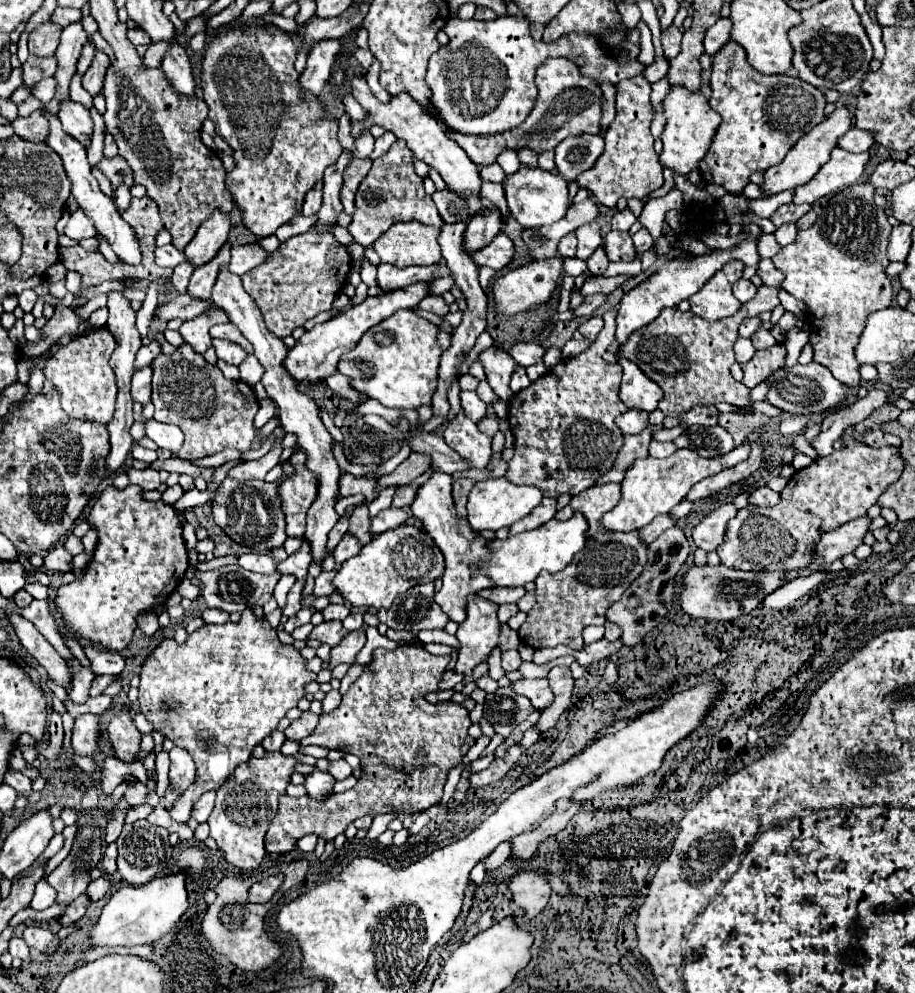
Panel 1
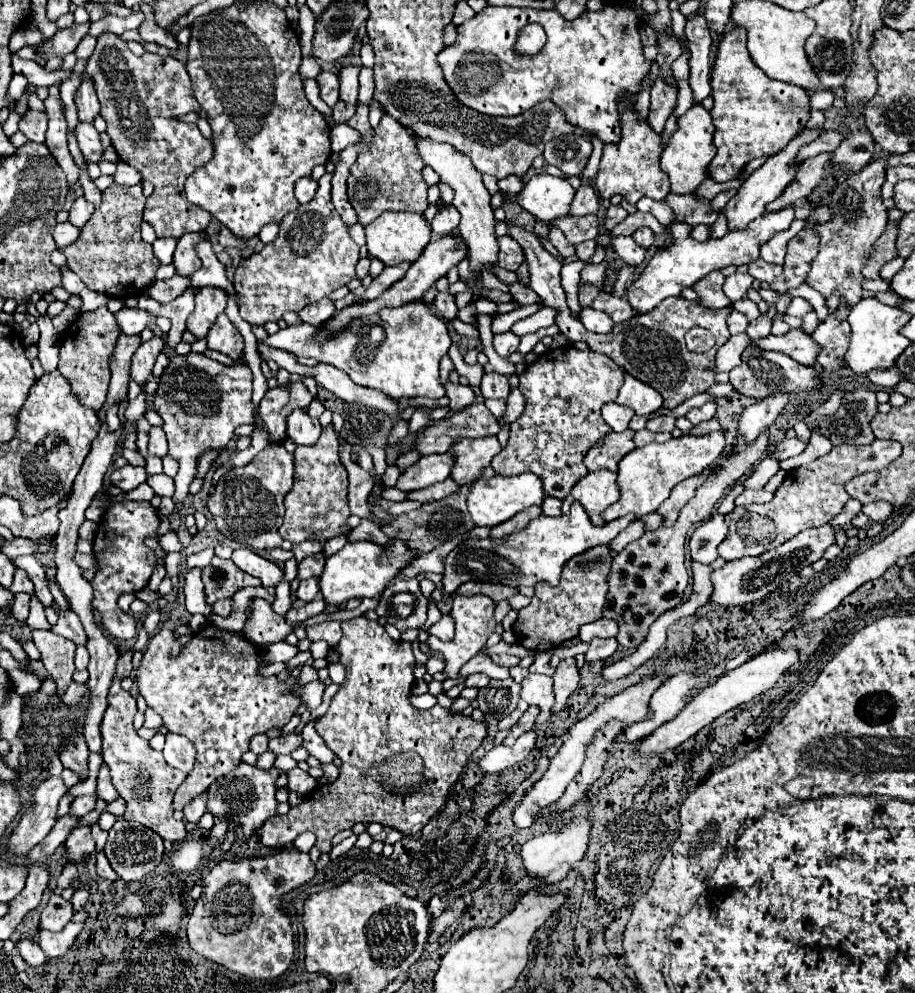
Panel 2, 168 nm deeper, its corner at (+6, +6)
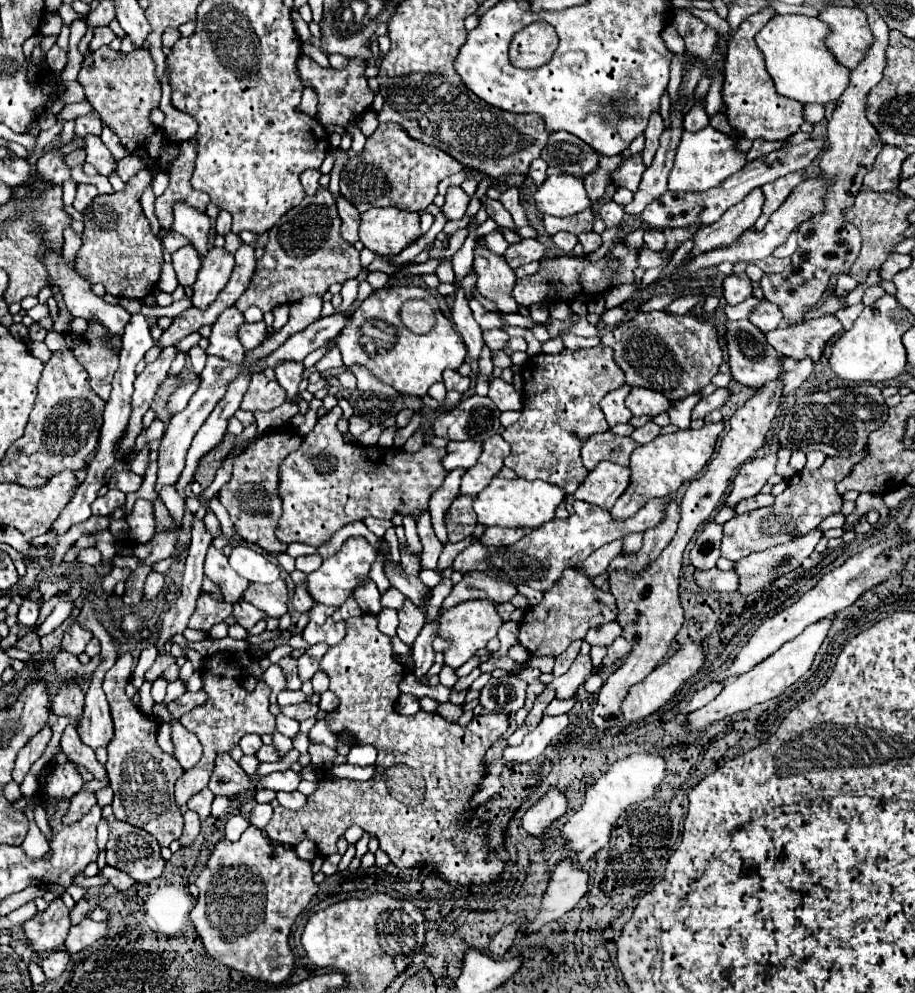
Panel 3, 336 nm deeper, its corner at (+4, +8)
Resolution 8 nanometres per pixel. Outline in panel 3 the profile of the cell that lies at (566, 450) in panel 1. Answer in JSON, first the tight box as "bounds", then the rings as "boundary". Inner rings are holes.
{"bounds":[502,344,626,494],"boundary":[[[598,344],[594,348],[584,348],[584,350],[564,350],[554,356],[552,354],[530,356],[526,364],[520,368],[520,374],[524,380],[524,408],[522,408],[520,420],[502,432],[502,438],[512,446],[512,452],[504,460],[504,466],[512,468],[522,478],[532,478],[532,480],[540,478],[550,484],[562,486],[566,494],[574,494],[580,482],[588,474],[580,458],[582,444],[592,434],[606,432],[610,428],[598,402],[614,388],[620,388],[626,384],[624,370],[618,368],[618,364],[614,362],[612,350]]]}

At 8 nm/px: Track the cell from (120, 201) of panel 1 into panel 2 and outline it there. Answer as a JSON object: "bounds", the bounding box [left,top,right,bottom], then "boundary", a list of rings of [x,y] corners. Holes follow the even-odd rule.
{"bounds":[114,160,142,184],"boundary":[[[118,160],[118,170],[114,174],[114,180],[118,184],[138,184],[138,182],[142,182],[142,176],[140,176],[140,172],[136,168],[132,168],[126,162]]]}

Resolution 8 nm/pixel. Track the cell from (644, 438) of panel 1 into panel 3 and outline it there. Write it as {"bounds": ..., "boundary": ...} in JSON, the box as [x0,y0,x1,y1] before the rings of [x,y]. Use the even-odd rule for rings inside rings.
{"bounds":[582,430,636,470],"boundary":[[[608,430],[602,434],[594,434],[586,440],[586,444],[582,446],[582,462],[588,470],[594,470],[594,466],[602,460],[628,466],[634,448],[636,442],[630,436],[618,436]]]}

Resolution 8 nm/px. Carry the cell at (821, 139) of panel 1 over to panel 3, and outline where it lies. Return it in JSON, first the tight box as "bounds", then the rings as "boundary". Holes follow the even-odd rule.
{"bounds":[690,188,764,256],"boundary":[[[754,188],[744,200],[740,200],[738,204],[728,208],[728,212],[722,214],[720,220],[716,220],[710,226],[702,226],[696,232],[696,238],[694,238],[696,244],[694,244],[694,250],[690,252],[690,256],[698,254],[702,250],[712,250],[714,246],[734,242],[734,238],[738,238],[738,234],[742,234],[744,230],[754,226],[754,222],[762,214],[762,204],[764,204],[764,192],[762,192],[762,188]]]}

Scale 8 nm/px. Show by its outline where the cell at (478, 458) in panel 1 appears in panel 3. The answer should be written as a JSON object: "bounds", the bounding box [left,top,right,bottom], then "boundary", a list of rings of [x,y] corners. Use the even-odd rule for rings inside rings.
{"bounds":[460,434,510,496],"boundary":[[[496,434],[494,438],[488,438],[482,444],[482,454],[476,466],[464,472],[460,492],[476,496],[480,490],[484,490],[490,484],[490,480],[500,472],[502,462],[508,454],[510,454],[510,444],[500,434]]]}

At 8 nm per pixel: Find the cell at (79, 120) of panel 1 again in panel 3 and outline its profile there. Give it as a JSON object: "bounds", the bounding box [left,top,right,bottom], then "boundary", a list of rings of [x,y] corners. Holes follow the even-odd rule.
{"bounds":[84,134,114,176],"boundary":[[[88,134],[84,138],[84,142],[86,142],[86,148],[84,148],[86,162],[92,164],[98,170],[98,174],[108,176],[114,168],[114,158],[112,158],[110,150],[106,148],[106,144],[100,140],[100,136],[94,136],[94,134]]]}

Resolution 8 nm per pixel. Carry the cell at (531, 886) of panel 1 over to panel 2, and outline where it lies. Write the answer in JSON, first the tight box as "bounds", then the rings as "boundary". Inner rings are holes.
{"bounds":[520,816,592,884],"boundary":[[[580,816],[580,818],[572,818],[572,820],[564,822],[564,826],[560,826],[558,830],[550,830],[542,836],[528,840],[520,852],[528,874],[546,880],[546,884],[556,884],[562,878],[566,878],[566,874],[572,870],[572,866],[584,858],[588,842],[590,842],[590,830],[592,830],[590,816]]]}

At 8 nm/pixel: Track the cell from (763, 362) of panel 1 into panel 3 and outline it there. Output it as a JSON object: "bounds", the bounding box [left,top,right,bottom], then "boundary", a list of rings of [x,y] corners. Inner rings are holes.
{"bounds":[766,316,842,364],"boundary":[[[820,316],[816,320],[808,320],[798,326],[776,328],[766,332],[768,344],[774,344],[782,356],[804,360],[810,358],[814,364],[822,358],[826,342],[842,330],[842,324],[832,316]]]}

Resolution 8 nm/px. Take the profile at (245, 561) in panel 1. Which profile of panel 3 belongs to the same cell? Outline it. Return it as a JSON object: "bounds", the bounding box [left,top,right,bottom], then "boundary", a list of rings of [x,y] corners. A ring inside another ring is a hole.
{"bounds":[230,544,280,584],"boundary":[[[238,544],[232,548],[230,566],[250,582],[270,584],[270,582],[276,582],[280,576],[280,570],[276,564],[272,564],[268,558],[264,558],[260,552],[252,550],[246,544]]]}

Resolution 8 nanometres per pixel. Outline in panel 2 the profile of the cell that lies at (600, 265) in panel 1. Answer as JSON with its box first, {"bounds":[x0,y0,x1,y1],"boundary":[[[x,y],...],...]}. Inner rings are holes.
{"bounds":[576,240,596,260],"boundary":[[[588,240],[588,242],[580,242],[576,244],[576,254],[580,260],[588,260],[596,250],[596,240]]]}

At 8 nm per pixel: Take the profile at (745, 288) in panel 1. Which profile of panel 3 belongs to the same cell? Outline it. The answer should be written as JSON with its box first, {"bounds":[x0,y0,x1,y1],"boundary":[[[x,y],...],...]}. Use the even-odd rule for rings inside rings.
{"bounds":[722,272,752,304],"boundary":[[[746,272],[726,276],[724,282],[722,282],[722,288],[724,288],[722,296],[726,298],[728,304],[738,304],[738,302],[746,300],[752,294],[752,282],[746,276]]]}

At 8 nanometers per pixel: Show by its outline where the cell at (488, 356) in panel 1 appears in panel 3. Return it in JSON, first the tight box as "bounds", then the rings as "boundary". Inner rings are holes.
{"bounds":[488,378,524,410],"boundary":[[[492,378],[490,380],[488,396],[494,400],[494,404],[500,410],[520,410],[522,408],[522,400],[524,400],[520,396],[520,392],[516,392],[514,386],[504,382],[502,378]]]}

